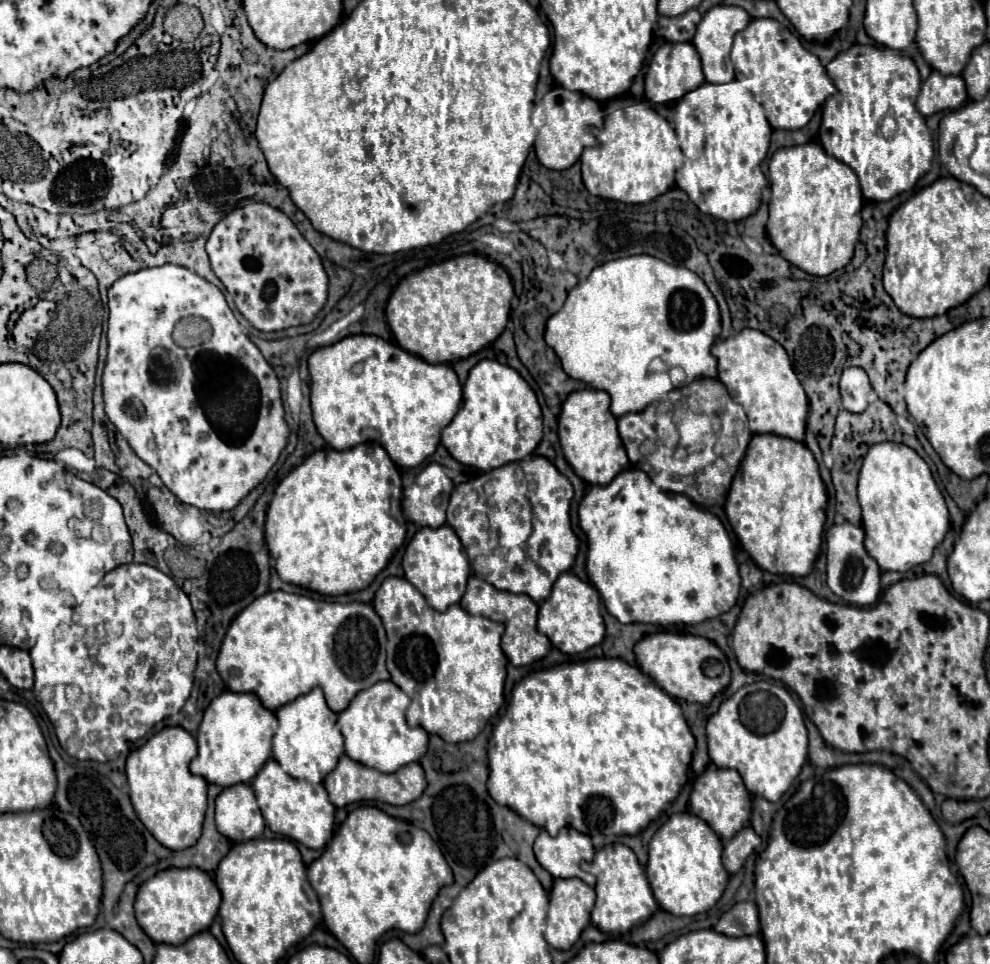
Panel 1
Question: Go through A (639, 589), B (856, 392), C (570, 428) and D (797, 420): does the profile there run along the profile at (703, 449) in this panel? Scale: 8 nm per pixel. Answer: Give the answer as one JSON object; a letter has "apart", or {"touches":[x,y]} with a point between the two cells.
{"A":{"touches":[668,491]},"B":"apart","C":{"touches":[622,443]},"D":{"touches":[737,403]}}

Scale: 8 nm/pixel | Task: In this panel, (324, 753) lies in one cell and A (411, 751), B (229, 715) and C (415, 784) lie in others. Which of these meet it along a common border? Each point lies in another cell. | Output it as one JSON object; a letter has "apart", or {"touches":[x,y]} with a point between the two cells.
{"A":{"touches":[341,734]},"B":{"touches":[273,734]},"C":{"touches":[333,768]}}

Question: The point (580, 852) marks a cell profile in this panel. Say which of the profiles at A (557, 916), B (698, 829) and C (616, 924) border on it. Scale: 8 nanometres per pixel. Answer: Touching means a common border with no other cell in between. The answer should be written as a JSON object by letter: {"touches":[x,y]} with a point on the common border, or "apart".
{"A":{"touches":[576,878]},"B":"apart","C":{"touches":[593,875]}}

